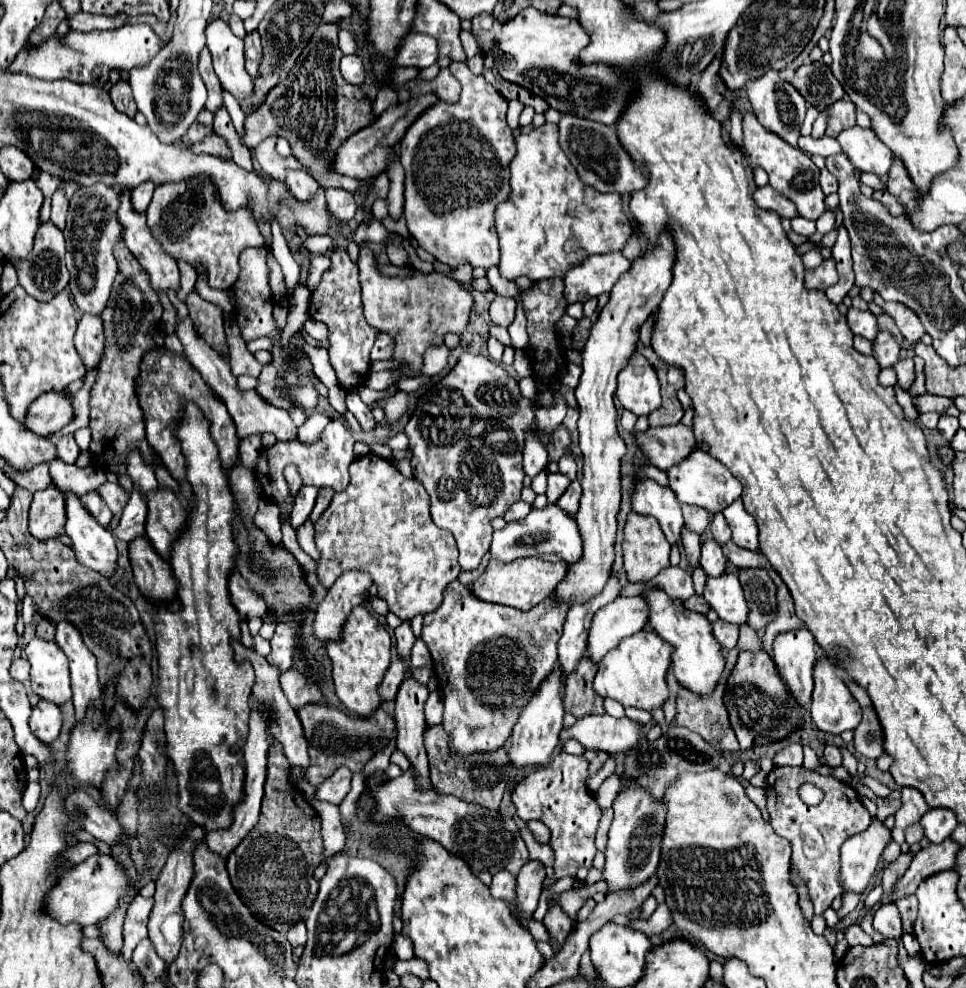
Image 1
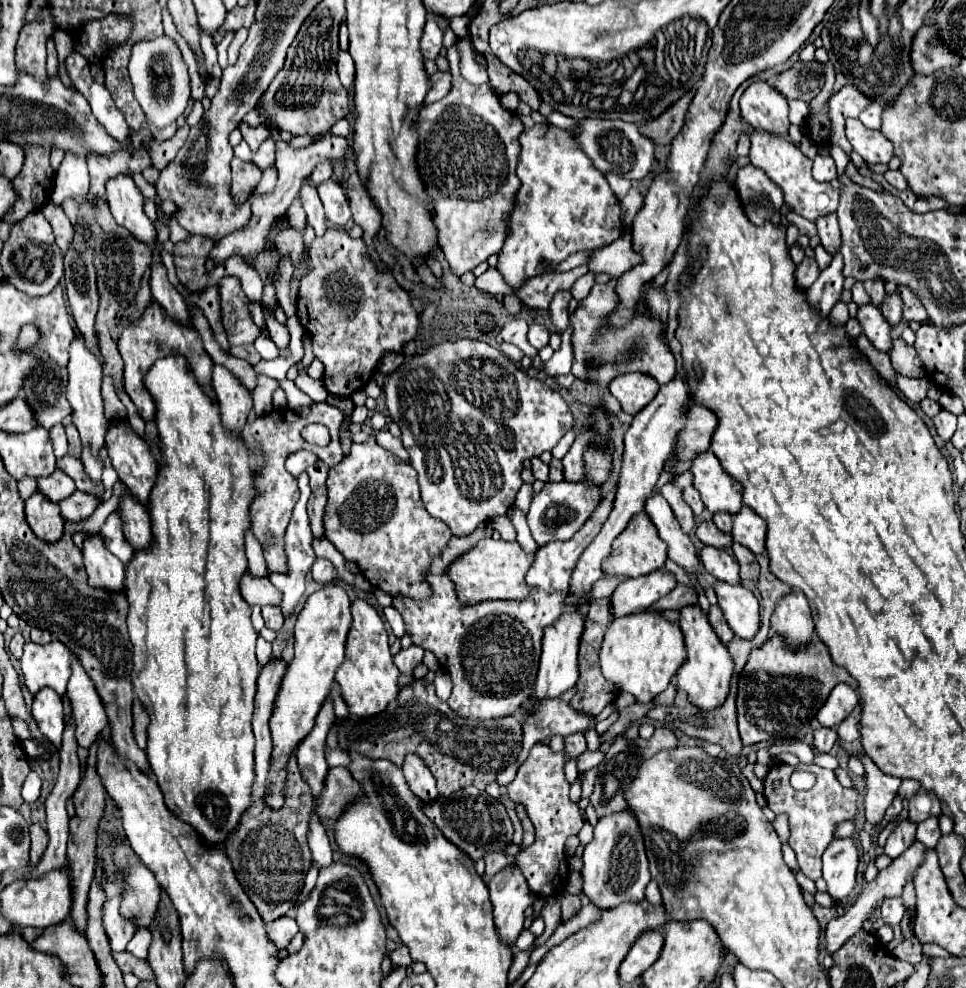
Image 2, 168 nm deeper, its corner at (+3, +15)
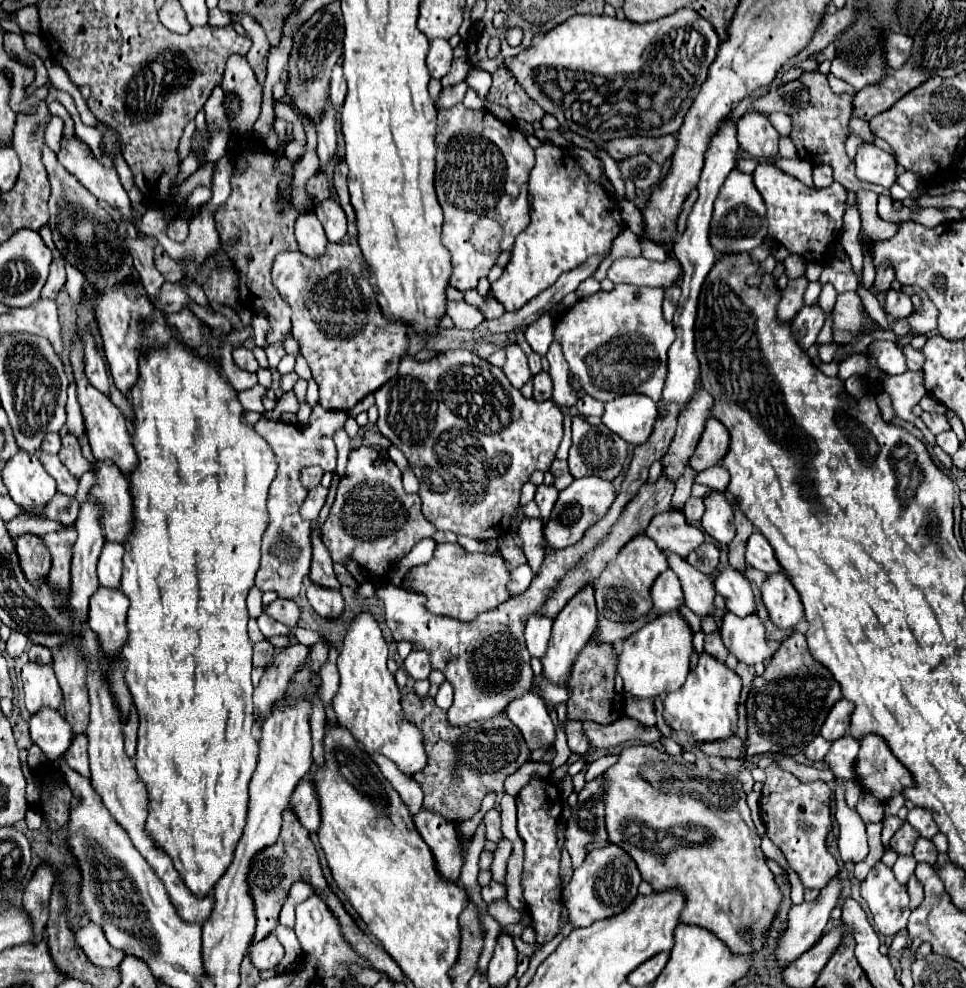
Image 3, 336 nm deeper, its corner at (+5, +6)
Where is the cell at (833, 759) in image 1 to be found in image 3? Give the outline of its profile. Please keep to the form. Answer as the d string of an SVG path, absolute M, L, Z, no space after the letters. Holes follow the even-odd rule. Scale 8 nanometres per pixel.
M818 735L806 749L806 757L810 761L822 761L826 757L826 753L830 751L830 741L826 741L822 735Z

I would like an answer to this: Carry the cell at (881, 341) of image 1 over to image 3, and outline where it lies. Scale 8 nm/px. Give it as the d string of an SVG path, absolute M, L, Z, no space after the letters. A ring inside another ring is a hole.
M890 289L884 297L884 311L886 315L896 321L896 319L906 319L912 313L912 301L908 295L904 295L902 291L894 291Z

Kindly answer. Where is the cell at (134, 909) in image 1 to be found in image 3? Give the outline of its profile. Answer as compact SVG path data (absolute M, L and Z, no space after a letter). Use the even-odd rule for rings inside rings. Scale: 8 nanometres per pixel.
M88 923L76 933L76 941L84 949L84 953L90 957L90 961L100 967L118 967L126 955L122 953L122 949L114 949L112 945L108 945L100 925Z

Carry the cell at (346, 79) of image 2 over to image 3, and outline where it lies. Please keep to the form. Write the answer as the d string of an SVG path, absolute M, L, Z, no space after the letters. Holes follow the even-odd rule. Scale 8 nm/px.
M336 65L332 73L332 81L330 81L330 101L336 109L340 109L344 103L344 97L346 97L346 81L342 75L342 67Z

